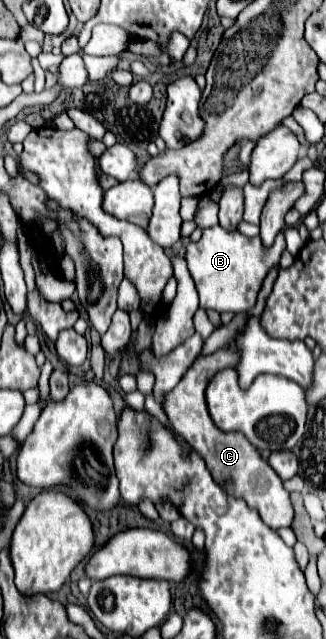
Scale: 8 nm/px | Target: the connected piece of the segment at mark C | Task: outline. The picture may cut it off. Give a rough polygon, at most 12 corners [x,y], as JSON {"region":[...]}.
{"region":[[237,353],[199,355],[163,397],[173,429],[217,483],[273,529],[291,527],[279,475],[209,417],[205,387]]}

